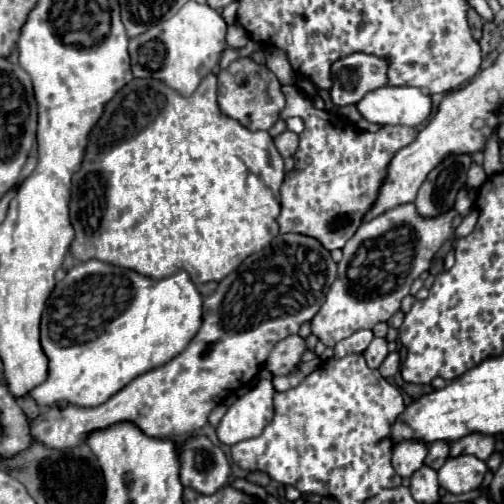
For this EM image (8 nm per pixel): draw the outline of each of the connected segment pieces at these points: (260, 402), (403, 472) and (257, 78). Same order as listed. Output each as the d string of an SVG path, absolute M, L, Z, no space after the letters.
M261 379L257 387L239 397L217 427L217 437L225 445L235 445L257 437L273 419L273 383Z
M401 441L393 447L393 469L401 477L411 477L427 455L427 445L419 441Z
M243 57L233 61L227 69L223 69L217 79L219 107L227 117L239 121L243 127L251 131L269 131L279 121L279 113L285 107L285 97L281 93L281 83L265 65L259 65L253 59Z

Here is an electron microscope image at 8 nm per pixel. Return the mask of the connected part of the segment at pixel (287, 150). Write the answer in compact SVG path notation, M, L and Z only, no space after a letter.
M283 131L273 141L275 141L275 147L281 153L281 157L291 157L299 147L299 135L295 135L291 131Z

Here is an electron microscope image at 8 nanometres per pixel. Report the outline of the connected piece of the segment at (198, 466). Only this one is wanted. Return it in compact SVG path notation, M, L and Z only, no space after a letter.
M193 437L181 451L181 483L197 493L211 495L229 479L229 461L225 453L207 437Z

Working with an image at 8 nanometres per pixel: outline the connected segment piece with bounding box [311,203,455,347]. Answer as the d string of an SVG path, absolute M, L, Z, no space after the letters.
M407 203L367 221L343 247L337 279L331 285L323 307L311 319L311 333L327 347L335 347L351 333L373 329L377 323L395 315L401 299L409 295L411 283L429 269L439 247L453 237L453 215L455 211L449 211L433 219L423 219L417 215L415 205Z

